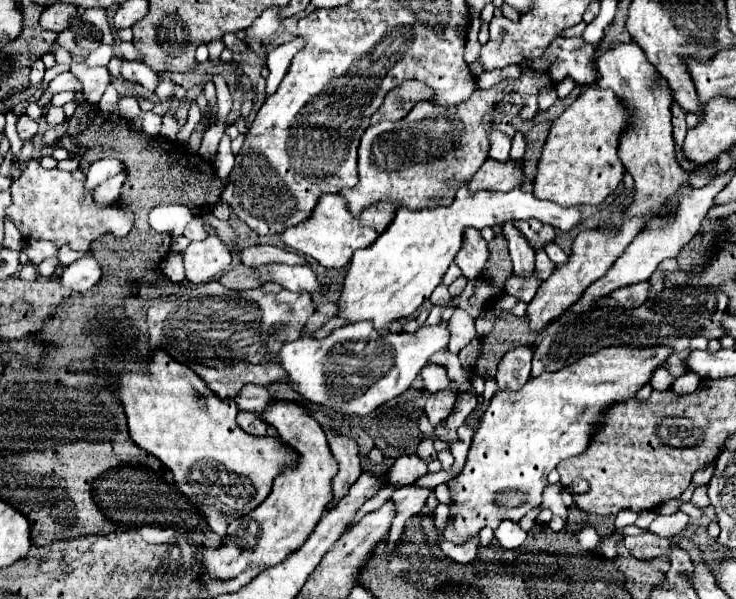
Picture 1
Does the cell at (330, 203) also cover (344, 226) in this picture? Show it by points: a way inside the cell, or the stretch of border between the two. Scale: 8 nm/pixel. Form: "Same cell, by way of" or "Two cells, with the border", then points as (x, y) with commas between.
Same cell, by way of (335, 212)

